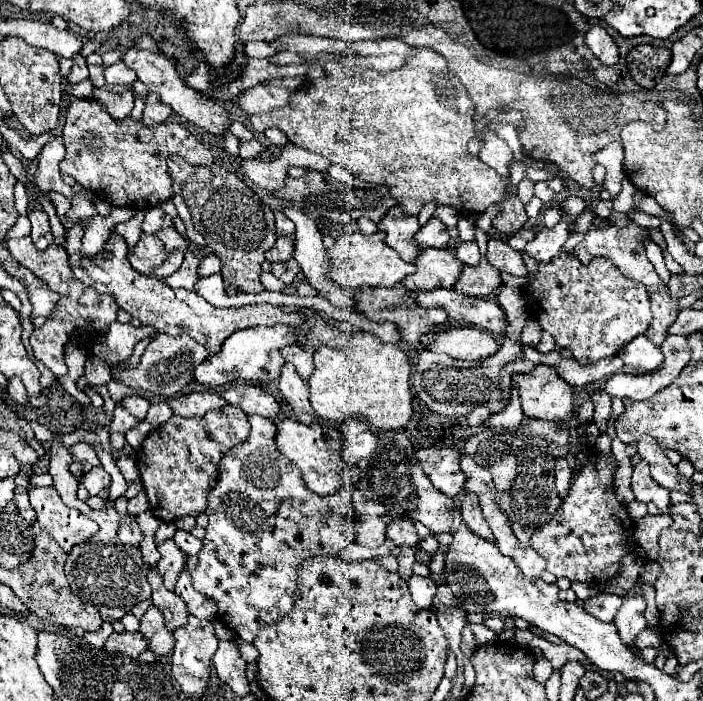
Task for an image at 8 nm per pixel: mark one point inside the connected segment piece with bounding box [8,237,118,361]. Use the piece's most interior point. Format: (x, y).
(81, 309)

